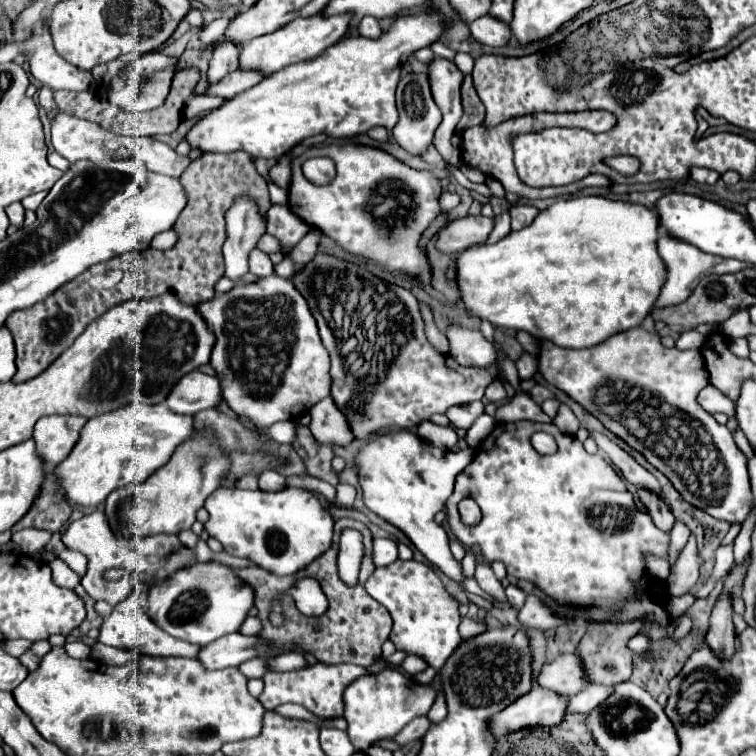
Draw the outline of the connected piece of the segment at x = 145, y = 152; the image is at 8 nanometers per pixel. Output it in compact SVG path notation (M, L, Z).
M139 137L135 155L139 155L139 159L143 161L149 159L149 163L153 163L153 171L167 173L173 177L181 177L185 167L191 163L189 157L179 155L175 149L153 137Z

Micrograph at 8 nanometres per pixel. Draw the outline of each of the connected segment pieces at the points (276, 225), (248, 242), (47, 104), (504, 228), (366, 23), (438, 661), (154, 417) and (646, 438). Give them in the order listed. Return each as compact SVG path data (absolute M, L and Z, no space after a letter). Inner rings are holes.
M271 205L267 233L279 241L283 255L287 255L303 239L307 231L309 225L295 213L291 213L287 205Z
M239 197L227 213L227 241L223 245L225 277L235 285L249 271L247 257L255 249L259 237L265 233L265 223L257 213L257 205L251 197Z
M41 87L41 89L39 89L39 103L41 103L41 107L45 109L47 119L51 121L51 117L57 113L57 111L55 111L57 105L55 105L55 101L53 101L53 93L51 93L49 87Z
M505 213L505 215L495 215L495 229L493 229L491 237L489 237L486 242L489 244L497 243L497 241L503 239L509 231L511 231L511 229L509 229L509 215L507 215L507 213Z
M363 17L363 19L359 21L357 31L359 31L359 35L363 35L363 37L371 37L371 39L375 39L375 37L379 37L381 27L379 27L379 23L377 23L375 17Z
M395 561L387 567L379 567L365 583L367 593L389 611L393 620L391 641L407 655L419 655L429 667L439 669L443 661L459 645L459 601L447 593L439 575L425 563Z
M129 403L115 411L87 421L71 455L55 469L63 497L69 505L97 507L111 491L143 483L153 471L163 467L175 449L191 439L193 415L179 415L165 403Z
M633 327L587 349L565 349L551 341L541 341L537 359L539 375L549 385L561 389L587 413L597 417L605 429L623 439L631 449L639 451L673 483L687 503L731 525L743 523L755 509L745 455L735 445L731 431L725 425L719 425L715 417L697 403L699 391L707 385L705 361L697 349L681 351L677 347L665 347L657 333Z

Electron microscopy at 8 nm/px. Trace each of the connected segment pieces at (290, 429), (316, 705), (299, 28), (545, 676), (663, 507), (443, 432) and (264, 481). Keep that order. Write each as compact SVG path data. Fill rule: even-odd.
M281 421L281 423L275 423L269 429L265 429L265 433L269 435L269 439L273 439L277 443L293 443L295 429L297 429L295 421Z
M319 663L289 673L267 673L263 677L265 689L259 695L259 703L267 709L275 709L283 703L299 703L319 719L343 717L343 691L363 675L367 675L367 669L359 665L319 665Z
M343 13L343 15L313 15L313 17L297 17L291 23L287 23L285 27L281 27L275 33L257 37L253 41L249 41L247 45L243 45L241 49L241 57L239 57L239 65L245 69L259 69L265 75L271 75L287 65L299 63L303 59L311 59L317 57L319 53L323 53L323 49L327 49L329 45L335 45L345 33L347 27L351 23L351 13Z
M569 653L569 655L561 655L555 661L547 663L541 671L541 675L537 677L539 685L557 691L557 693L579 693L585 685L589 685L585 681L585 671L581 665L581 657L577 653Z
M637 489L639 501L645 505L649 517L653 519L653 525L665 533L669 533L673 529L675 517L671 513L671 509L667 507L667 503L661 497L655 497L653 493L647 493L645 489Z
M421 421L417 427L417 435L435 447L451 449L457 443L457 435L451 427L439 427L431 421Z
M273 470L264 471L258 480L259 489L264 491L279 491L286 486L286 479Z

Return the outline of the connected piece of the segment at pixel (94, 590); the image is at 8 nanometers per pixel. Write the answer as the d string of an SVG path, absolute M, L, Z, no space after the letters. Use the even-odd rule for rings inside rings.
M95 511L89 513L85 517L81 517L79 521L73 521L67 531L63 533L63 543L67 549L75 549L81 551L87 557L87 573L81 579L81 585L85 587L85 591L95 599L103 599L111 605L117 605L119 601L123 601L123 597L127 597L133 589L133 581L157 581L157 579L167 579L169 575L173 575L183 563L187 563L189 559L195 559L193 549L187 549L179 543L177 537L167 537L167 535L159 535L159 537L143 537L139 541L123 541L121 537L115 537L115 533L111 533L111 529L107 529L107 521L103 521L103 511ZM113 567L123 567L129 569L131 575L127 579L121 581L105 581L101 577L103 571L113 569Z

